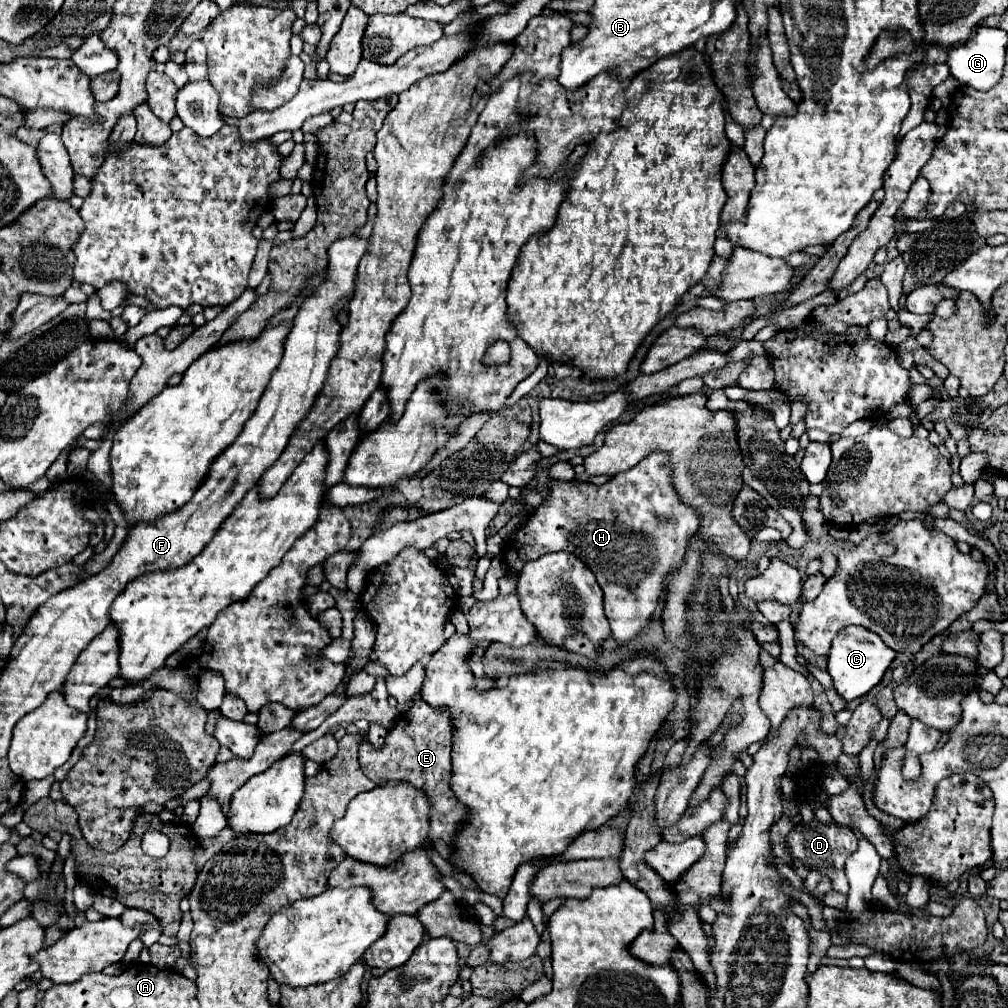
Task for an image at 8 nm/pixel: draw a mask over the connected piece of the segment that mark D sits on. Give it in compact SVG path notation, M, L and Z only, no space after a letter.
M813 819L811 823L799 823L797 827L793 827L793 831L787 835L785 845L789 851L789 857L793 861L801 861L807 869L817 869L821 873L825 873L831 879L831 889L839 891L839 893L847 893L849 883L845 879L845 861L849 855L853 855L857 851L857 837L853 833L853 829L837 825L833 821L833 825L823 825L821 821Z

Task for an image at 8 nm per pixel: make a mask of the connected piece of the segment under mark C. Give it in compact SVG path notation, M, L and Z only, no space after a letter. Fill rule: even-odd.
M845 627L831 641L831 651L827 655L827 673L831 675L833 687L839 697L843 697L845 701L853 701L867 695L881 681L895 655L897 653L891 651L879 639L879 635L873 635L865 627Z

